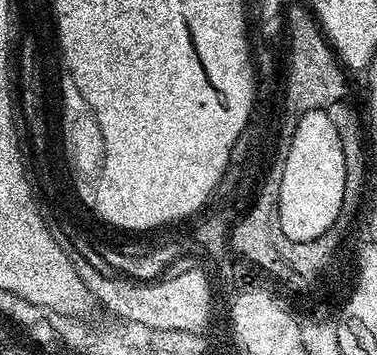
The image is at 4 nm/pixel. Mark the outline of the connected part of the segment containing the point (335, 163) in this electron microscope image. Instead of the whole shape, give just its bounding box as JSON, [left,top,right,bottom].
[281,110,345,242]

